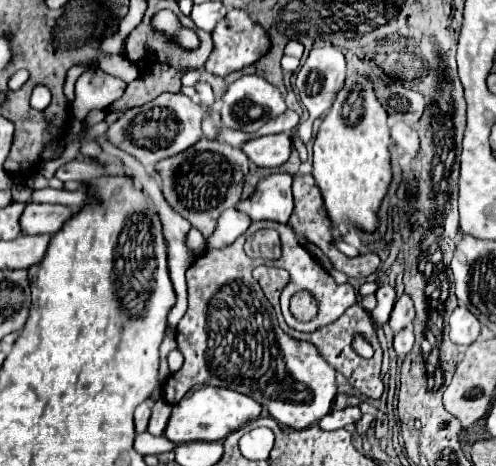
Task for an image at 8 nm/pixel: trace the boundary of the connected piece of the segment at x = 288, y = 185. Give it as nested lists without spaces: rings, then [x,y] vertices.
[[[276,172],[262,178],[254,194],[240,200],[234,208],[248,214],[250,220],[276,220],[286,224],[292,214],[292,176],[288,172]]]

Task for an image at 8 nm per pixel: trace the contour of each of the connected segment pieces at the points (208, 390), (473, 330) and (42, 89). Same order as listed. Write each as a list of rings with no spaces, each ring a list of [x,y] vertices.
[[[202,386],[196,388],[192,392],[188,392],[178,406],[172,408],[170,420],[164,428],[164,438],[168,438],[170,442],[182,444],[188,440],[208,440],[208,442],[216,442],[216,440],[224,440],[230,432],[242,428],[246,422],[258,418],[262,406],[252,400],[250,396],[244,396],[240,392],[234,390],[226,390],[226,388],[212,388],[212,386]]]
[[[458,306],[450,316],[450,338],[454,344],[468,346],[480,336],[480,322],[478,318],[466,308]]]
[[[36,86],[32,96],[30,96],[30,106],[38,112],[44,112],[50,104],[50,98],[52,96],[50,96],[50,90],[46,90],[46,86]]]

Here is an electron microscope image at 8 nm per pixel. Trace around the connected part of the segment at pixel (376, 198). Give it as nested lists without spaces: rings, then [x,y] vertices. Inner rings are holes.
[[[348,74],[344,88],[336,94],[330,112],[324,116],[314,142],[314,180],[324,196],[326,212],[330,214],[340,236],[346,234],[352,222],[358,228],[376,228],[376,210],[392,180],[390,172],[390,130],[386,126],[386,110],[376,98],[370,78]]]

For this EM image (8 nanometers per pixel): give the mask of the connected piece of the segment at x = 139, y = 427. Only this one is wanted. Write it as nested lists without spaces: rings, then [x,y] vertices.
[[[146,400],[142,402],[136,410],[134,410],[134,424],[136,424],[136,434],[142,434],[146,432],[146,426],[148,426],[148,418],[150,418],[150,408],[152,408],[152,402]]]

